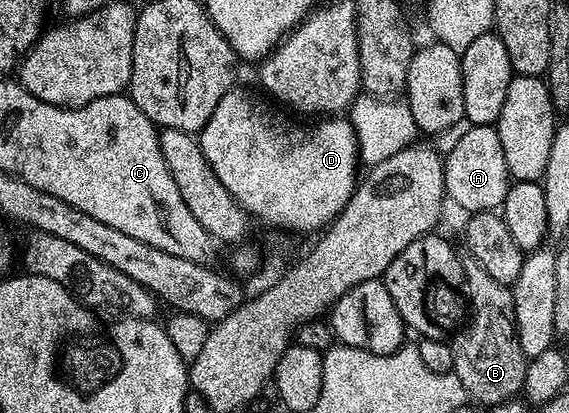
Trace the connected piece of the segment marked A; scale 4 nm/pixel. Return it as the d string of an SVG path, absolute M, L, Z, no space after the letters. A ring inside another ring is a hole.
M469 125L466 130L443 161L446 198L466 214L499 209L506 199L511 177L507 171L507 160L504 158L497 127Z

